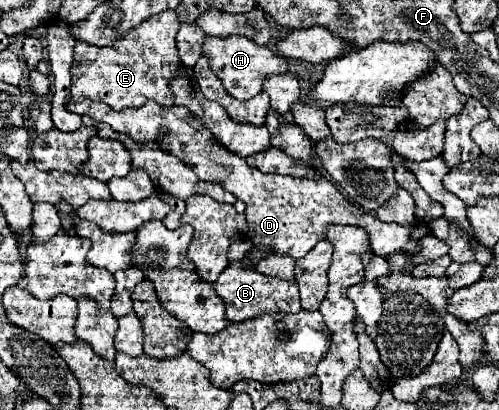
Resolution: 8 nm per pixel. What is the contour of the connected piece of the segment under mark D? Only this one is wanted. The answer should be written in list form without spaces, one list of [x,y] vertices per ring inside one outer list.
[[[84,98],[82,102],[68,100],[66,110],[76,114],[86,114],[94,120],[110,124],[114,130],[128,134],[134,142],[156,142],[164,152],[180,158],[184,164],[188,164],[194,174],[204,182],[216,182],[226,192],[232,192],[238,200],[246,204],[246,220],[248,220],[248,238],[254,242],[256,252],[254,258],[246,258],[248,266],[254,266],[254,260],[258,260],[266,250],[276,250],[280,254],[288,254],[292,258],[302,258],[306,252],[310,252],[324,236],[326,226],[330,224],[350,224],[350,226],[362,226],[370,240],[374,254],[388,256],[392,252],[408,252],[416,254],[420,250],[418,242],[410,238],[414,226],[398,226],[380,222],[374,214],[370,214],[364,208],[354,206],[330,180],[310,180],[310,178],[294,178],[294,176],[278,176],[278,174],[264,174],[260,170],[254,170],[246,164],[244,158],[232,154],[230,150],[224,150],[216,138],[212,138],[212,132],[202,126],[194,128],[192,112],[188,112],[184,106],[172,106],[160,110],[156,102],[146,102],[140,108],[130,110],[112,110],[104,102],[96,102],[90,98]]]

